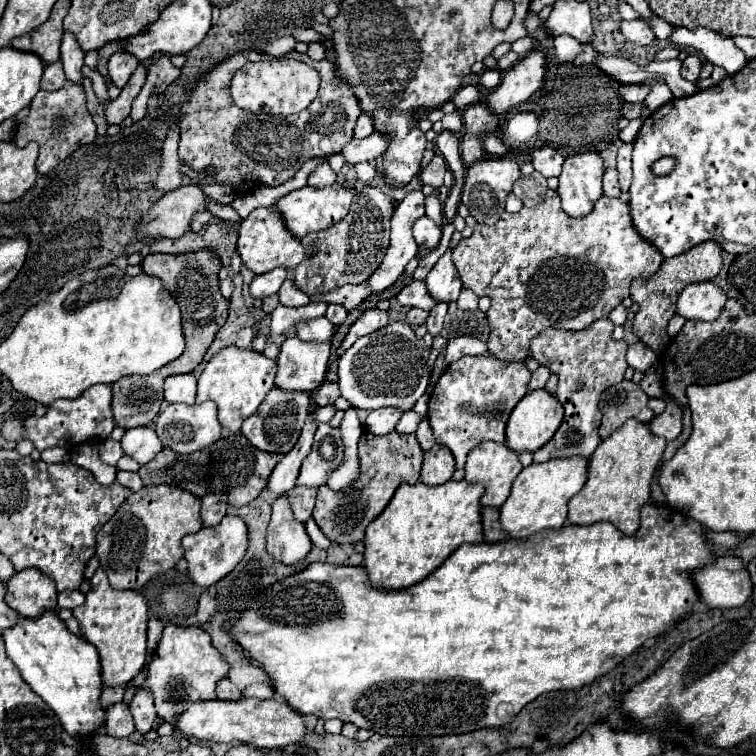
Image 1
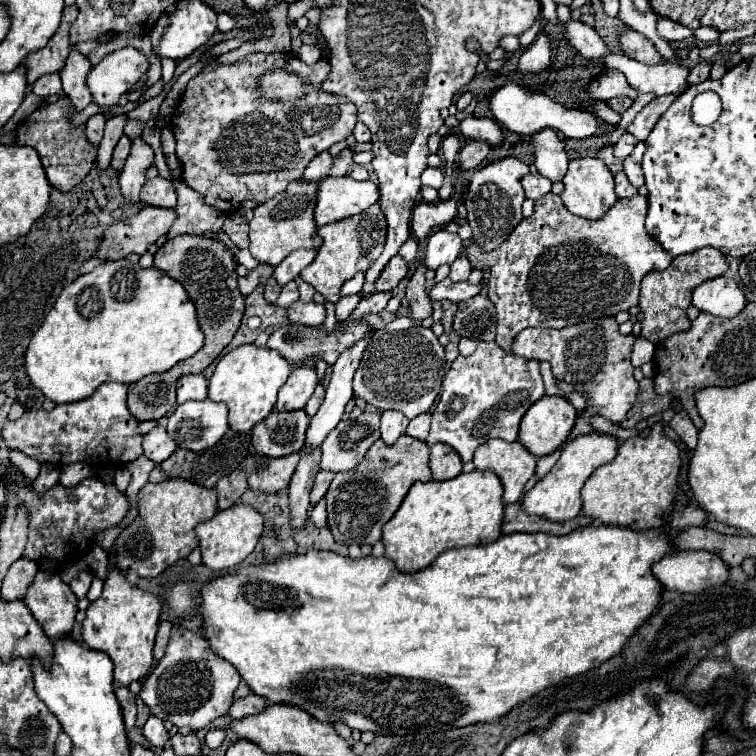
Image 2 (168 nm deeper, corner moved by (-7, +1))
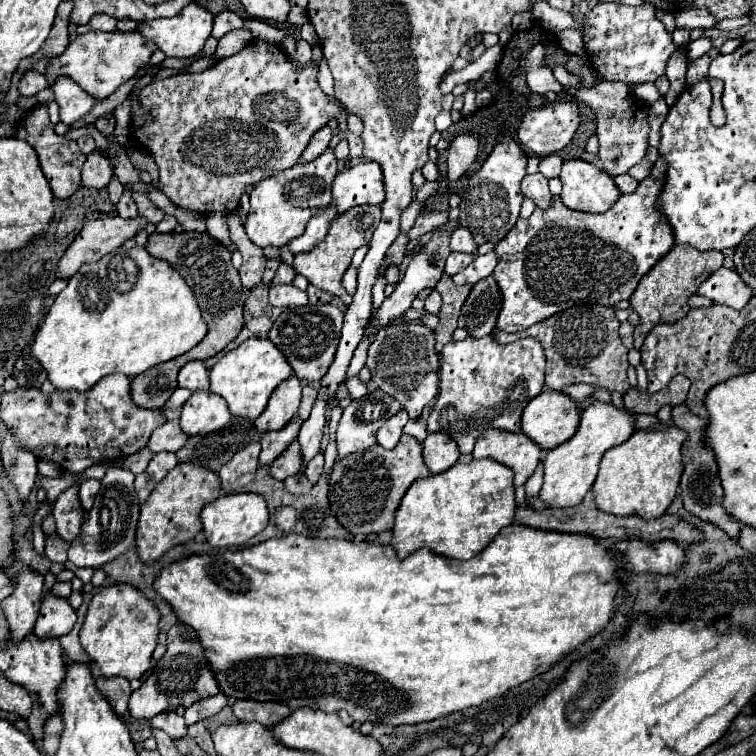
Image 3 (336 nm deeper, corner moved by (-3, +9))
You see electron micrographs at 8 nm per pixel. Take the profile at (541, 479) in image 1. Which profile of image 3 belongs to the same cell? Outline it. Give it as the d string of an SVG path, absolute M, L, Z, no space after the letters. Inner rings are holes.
M596 401L594 405L584 409L578 431L566 443L548 451L546 461L544 461L544 485L538 493L538 497L552 509L566 509L566 507L580 505L584 495L590 491L590 487L596 479L598 463L600 463L602 455L610 447L624 443L632 435L632 431L634 431L632 423L634 423L632 413L628 413L626 409L620 411L610 403Z

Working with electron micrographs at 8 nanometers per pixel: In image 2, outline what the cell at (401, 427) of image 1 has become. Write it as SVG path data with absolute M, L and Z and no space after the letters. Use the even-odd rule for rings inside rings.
M422 413L418 415L416 419L410 421L406 433L414 439L420 439L420 441L426 441L428 437L428 431L430 431L430 421L432 421L432 413Z

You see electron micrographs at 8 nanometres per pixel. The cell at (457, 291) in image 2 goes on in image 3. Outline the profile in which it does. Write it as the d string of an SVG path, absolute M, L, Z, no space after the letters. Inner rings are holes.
M490 251L486 255L476 255L474 263L470 263L464 271L456 273L452 277L452 281L456 285L474 285L480 279L486 279L494 271L494 267L496 267L496 253L494 251Z

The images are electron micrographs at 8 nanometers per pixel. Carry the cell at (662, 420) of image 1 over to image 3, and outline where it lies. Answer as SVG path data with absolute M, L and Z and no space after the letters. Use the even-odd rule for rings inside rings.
M682 403L682 405L674 405L672 407L672 423L686 431L686 441L682 443L682 463L684 463L684 473L682 473L682 479L680 479L680 495L684 499L684 507L686 511L694 513L696 517L700 517L702 521L710 521L714 525L720 525L720 529L724 529L728 533L730 539L738 541L738 535L740 535L740 523L738 521L732 521L730 515L722 509L720 505L720 499L722 499L722 487L720 487L720 481L718 481L718 471L716 471L716 461L712 459L712 453L702 445L702 433L704 433L704 427L706 427L706 421L702 421L700 417L692 415L688 411L688 407Z

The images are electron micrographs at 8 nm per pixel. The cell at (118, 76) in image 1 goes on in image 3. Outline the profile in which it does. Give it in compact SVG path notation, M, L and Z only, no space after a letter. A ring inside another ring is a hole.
M118 29L110 33L90 31L86 35L78 35L60 57L50 59L46 77L48 77L48 83L52 85L56 77L68 75L94 99L106 99L120 85L132 79L150 61L150 55L154 51L156 51L156 45L152 41L146 41L136 31L126 31L126 33Z

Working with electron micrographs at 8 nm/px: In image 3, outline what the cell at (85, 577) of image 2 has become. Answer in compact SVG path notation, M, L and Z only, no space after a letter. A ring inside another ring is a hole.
M110 465L106 469L106 475L102 477L102 489L94 499L94 507L88 513L88 521L82 525L78 537L70 543L68 561L74 563L76 567L96 569L124 555L126 549L134 543L138 513L140 513L140 503L134 493L134 475L122 467ZM100 517L106 517L108 521L104 523Z

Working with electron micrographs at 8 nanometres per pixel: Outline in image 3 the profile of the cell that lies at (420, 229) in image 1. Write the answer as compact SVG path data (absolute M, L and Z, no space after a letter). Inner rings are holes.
M464 227L454 229L450 235L450 249L452 251L464 251L464 253L476 253L476 245L474 245L470 231L466 231Z

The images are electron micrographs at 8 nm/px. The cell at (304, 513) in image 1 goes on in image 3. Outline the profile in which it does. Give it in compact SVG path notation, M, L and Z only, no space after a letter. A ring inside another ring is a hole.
M318 453L318 455L308 463L308 467L304 469L304 475L308 477L308 481L310 481L312 485L320 479L320 475L322 475L322 465L324 465L324 453Z

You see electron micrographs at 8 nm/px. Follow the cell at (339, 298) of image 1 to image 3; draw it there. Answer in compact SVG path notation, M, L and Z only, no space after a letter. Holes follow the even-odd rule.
M400 233L400 237L396 237L396 241L388 247L386 251L386 257L390 261L390 265L394 267L400 267L402 261L404 261L404 253L406 253L406 245L408 245L408 235L406 233Z

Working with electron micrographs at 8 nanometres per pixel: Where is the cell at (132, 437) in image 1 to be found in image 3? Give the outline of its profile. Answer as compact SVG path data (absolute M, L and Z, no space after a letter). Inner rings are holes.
M178 419L174 421L166 421L164 425L156 427L146 443L146 449L150 449L152 453L158 451L172 451L176 453L184 443L186 443L188 435L184 435L184 431L180 431Z

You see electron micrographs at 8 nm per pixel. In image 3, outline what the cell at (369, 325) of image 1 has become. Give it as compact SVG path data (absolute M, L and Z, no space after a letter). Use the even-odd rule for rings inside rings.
M332 303L284 309L280 313L280 317L274 321L274 325L268 333L268 339L284 353L284 357L288 359L288 363L292 365L294 373L300 379L306 379L308 383L316 383L326 375L326 371L334 359L338 339L340 339L342 319L344 319L342 309L338 309Z

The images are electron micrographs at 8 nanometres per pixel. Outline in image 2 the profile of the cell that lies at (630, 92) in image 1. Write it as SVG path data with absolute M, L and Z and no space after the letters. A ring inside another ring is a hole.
M606 69L600 77L596 77L586 87L586 93L592 99L600 99L600 101L608 101L608 99L618 97L618 95L626 95L630 99L636 99L636 95L638 95L638 91L628 85L626 77L620 71L614 71L614 69Z

